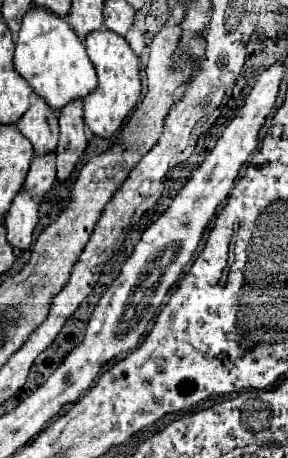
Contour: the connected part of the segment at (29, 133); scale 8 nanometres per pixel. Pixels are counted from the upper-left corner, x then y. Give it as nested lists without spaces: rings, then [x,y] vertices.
[[[32,103],[24,117],[16,123],[18,131],[30,139],[34,155],[46,155],[56,151],[58,145],[58,117],[48,109],[48,105]]]

